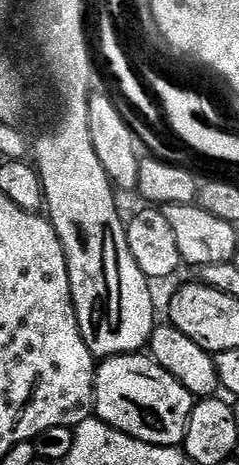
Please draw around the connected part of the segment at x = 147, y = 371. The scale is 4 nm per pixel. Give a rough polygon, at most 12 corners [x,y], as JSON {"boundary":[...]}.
{"boundary":[[148,354],[96,364],[96,418],[181,447],[195,397]]}

